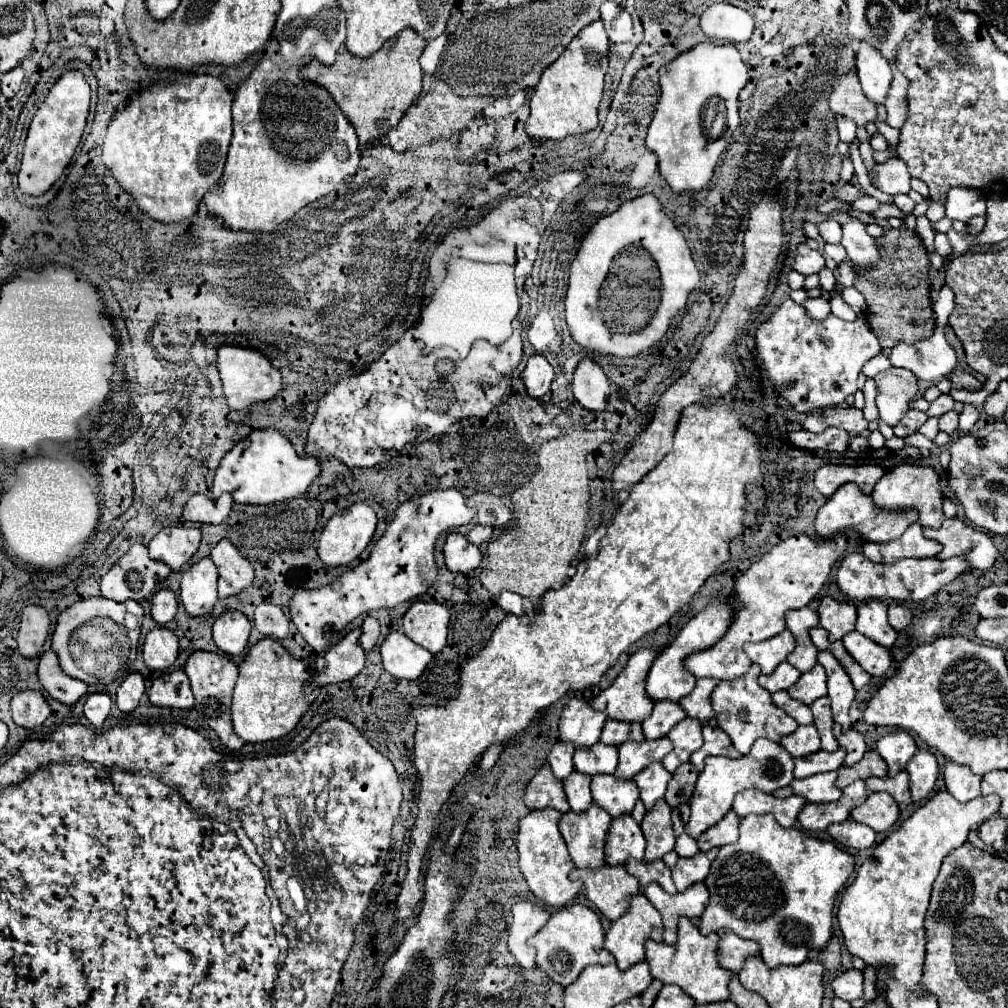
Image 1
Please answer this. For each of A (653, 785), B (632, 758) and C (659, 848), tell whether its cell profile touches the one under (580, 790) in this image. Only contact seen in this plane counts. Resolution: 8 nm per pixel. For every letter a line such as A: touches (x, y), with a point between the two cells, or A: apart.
A: apart
B: apart
C: apart

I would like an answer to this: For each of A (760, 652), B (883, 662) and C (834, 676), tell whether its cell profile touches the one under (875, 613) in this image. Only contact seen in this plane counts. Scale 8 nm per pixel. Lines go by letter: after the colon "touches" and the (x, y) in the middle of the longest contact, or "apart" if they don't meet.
A: apart
B: touches (872, 639)
C: apart

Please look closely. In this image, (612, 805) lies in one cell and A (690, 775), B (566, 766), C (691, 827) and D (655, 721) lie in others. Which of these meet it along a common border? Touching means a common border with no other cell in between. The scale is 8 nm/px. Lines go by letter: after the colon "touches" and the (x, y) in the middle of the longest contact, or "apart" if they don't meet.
A: apart
B: apart
C: apart
D: apart

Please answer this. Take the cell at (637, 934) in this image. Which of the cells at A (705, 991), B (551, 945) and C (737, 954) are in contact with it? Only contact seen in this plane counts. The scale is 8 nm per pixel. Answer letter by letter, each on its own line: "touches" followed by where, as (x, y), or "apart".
A: touches (646, 942)
B: touches (608, 949)
C: apart

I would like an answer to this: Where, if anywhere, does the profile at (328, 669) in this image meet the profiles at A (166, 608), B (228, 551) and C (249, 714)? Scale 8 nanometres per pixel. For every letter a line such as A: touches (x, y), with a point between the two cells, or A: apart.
A: apart
B: apart
C: touches (306, 680)

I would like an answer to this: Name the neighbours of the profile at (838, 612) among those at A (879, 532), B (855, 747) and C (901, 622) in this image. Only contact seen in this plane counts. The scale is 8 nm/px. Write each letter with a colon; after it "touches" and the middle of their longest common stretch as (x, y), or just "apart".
A: apart
B: apart
C: apart

